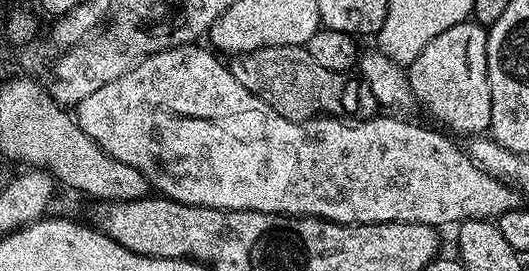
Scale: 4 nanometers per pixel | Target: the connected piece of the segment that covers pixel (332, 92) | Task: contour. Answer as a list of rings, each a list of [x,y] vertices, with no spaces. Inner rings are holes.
[[[304,45],[263,47],[250,53],[239,53],[228,66],[247,91],[292,121],[310,121],[318,114],[341,117],[344,109],[353,109],[357,105],[357,89],[349,85],[350,78],[339,71],[327,71],[327,67],[321,66]]]

